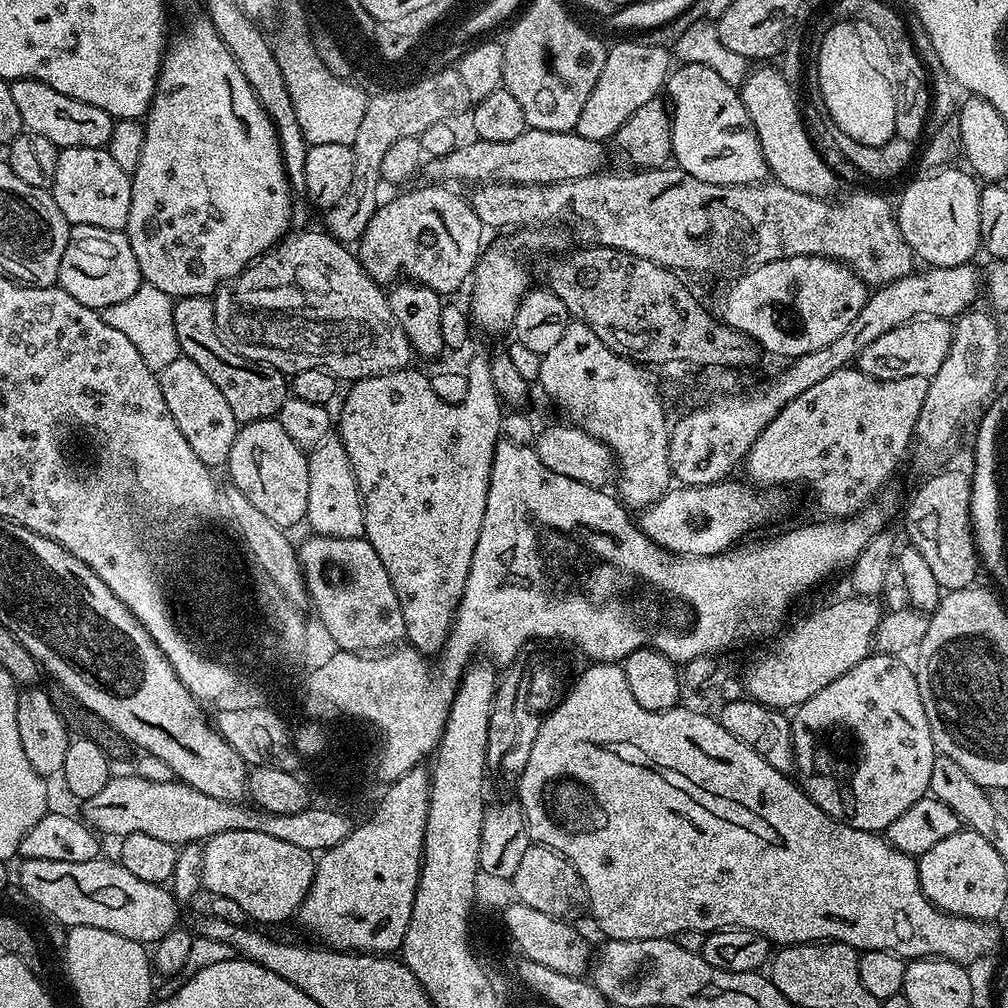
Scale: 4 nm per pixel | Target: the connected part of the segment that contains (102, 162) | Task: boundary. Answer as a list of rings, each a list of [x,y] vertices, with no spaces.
[[[107,147],[60,149],[58,170],[54,174],[54,182],[50,191],[56,199],[58,210],[62,210],[62,214],[68,220],[69,225],[85,224],[86,226],[98,226],[115,232],[127,229],[132,178],[129,173],[122,170],[122,166],[117,166],[114,158],[110,158]]]

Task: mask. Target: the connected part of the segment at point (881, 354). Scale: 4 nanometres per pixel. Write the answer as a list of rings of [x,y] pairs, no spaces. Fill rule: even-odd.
[[[919,316],[902,326],[894,326],[894,330],[874,338],[866,350],[862,350],[858,361],[861,372],[870,374],[879,380],[894,378],[914,378],[938,374],[938,366],[946,362],[946,354],[950,354],[954,324],[941,316]]]

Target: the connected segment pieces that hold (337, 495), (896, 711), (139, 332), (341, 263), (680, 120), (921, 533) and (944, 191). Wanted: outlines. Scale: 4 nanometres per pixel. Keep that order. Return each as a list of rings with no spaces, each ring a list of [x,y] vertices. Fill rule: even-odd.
[[[339,438],[323,440],[318,447],[307,453],[308,458],[308,493],[306,494],[306,524],[318,536],[330,538],[361,538],[364,536],[364,503],[360,501],[360,491],[350,466],[350,458]]]
[[[870,654],[854,670],[846,670],[842,678],[834,678],[830,686],[818,690],[814,698],[810,698],[805,704],[800,705],[791,713],[792,721],[792,749],[794,750],[794,776],[804,793],[817,804],[826,815],[840,820],[843,824],[849,824],[852,828],[866,830],[877,834],[883,833],[894,822],[894,818],[899,818],[905,810],[910,810],[914,802],[918,802],[924,796],[929,795],[931,778],[934,774],[938,761],[936,743],[930,734],[930,722],[926,718],[926,706],[922,706],[922,694],[918,694],[918,682],[916,673],[911,667],[903,664],[900,656],[885,656],[883,654]]]
[[[141,283],[140,288],[130,294],[130,298],[102,309],[106,326],[114,326],[114,330],[119,330],[134,345],[134,350],[142,354],[142,362],[146,362],[146,366],[157,374],[182,355],[178,346],[178,334],[174,331],[173,303],[173,297],[158,290],[158,286]]]
[[[293,231],[285,236],[275,248],[265,252],[263,256],[259,256],[249,268],[242,270],[240,275],[233,280],[226,281],[221,288],[217,288],[212,300],[214,318],[216,319],[216,333],[222,338],[222,342],[226,342],[226,346],[230,346],[230,350],[242,354],[247,360],[256,360],[259,364],[274,366],[279,372],[285,374],[321,368],[331,372],[341,381],[355,382],[371,376],[381,376],[383,372],[398,372],[407,369],[413,363],[411,360],[414,360],[414,353],[410,346],[410,338],[406,338],[406,330],[402,330],[398,318],[394,318],[394,310],[390,310],[388,292],[381,285],[374,283],[370,274],[366,274],[357,253],[349,245],[340,243],[339,240],[328,235],[327,231],[319,231]]]
[[[680,64],[668,76],[666,92],[676,96],[676,101],[671,101],[670,104],[675,167],[686,170],[686,174],[694,174],[694,178],[702,178],[702,182],[715,184],[758,184],[769,179],[768,163],[762,154],[754,122],[750,122],[750,114],[742,102],[739,91],[729,85],[721,75],[716,74],[710,66]]]
[[[956,468],[944,471],[929,475],[932,477],[913,494],[904,516],[904,528],[908,531],[907,543],[926,558],[940,589],[953,592],[973,587],[981,565],[971,528],[971,475]]]
[[[949,166],[941,168],[938,172],[920,174],[917,180],[912,180],[905,186],[904,193],[900,196],[900,205],[897,203],[894,208],[900,233],[910,246],[913,257],[917,261],[925,260],[923,262],[925,265],[934,268],[972,264],[975,261],[976,251],[981,251],[982,248],[978,210],[981,185],[971,171],[961,168]]]

